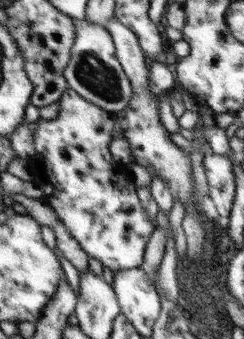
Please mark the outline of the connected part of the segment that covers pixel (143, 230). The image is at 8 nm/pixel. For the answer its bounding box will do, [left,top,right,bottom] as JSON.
[31,87,155,274]

